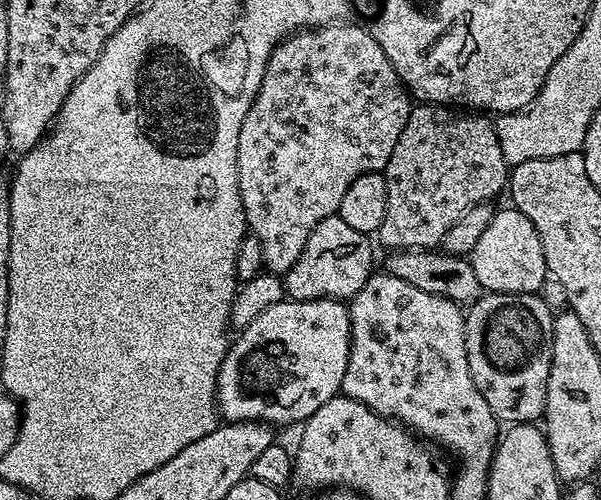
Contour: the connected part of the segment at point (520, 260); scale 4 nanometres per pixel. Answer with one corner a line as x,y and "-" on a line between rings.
515,209
507,210
497,210
490,225
486,225
482,232
482,237
478,237
478,245
474,245
470,256
474,277
478,277
481,288
488,293
530,295
539,292
544,279
549,278
542,241
530,217

